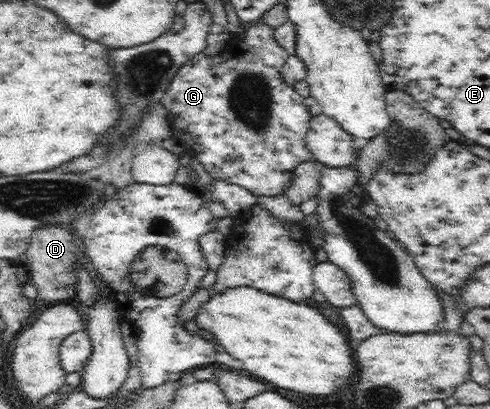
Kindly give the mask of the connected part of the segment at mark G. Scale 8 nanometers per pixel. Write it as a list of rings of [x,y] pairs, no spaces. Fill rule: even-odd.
[[[259,20],[251,23],[249,28],[244,30],[243,37],[239,38],[237,35],[231,36],[225,48],[218,55],[211,57],[202,52],[201,54],[195,54],[187,64],[183,64],[177,70],[177,74],[171,80],[171,84],[165,90],[165,94],[163,94],[160,102],[167,109],[173,135],[179,134],[179,144],[185,150],[191,150],[196,161],[204,166],[204,169],[213,179],[241,186],[243,189],[252,192],[255,196],[277,196],[283,194],[283,189],[287,189],[289,184],[291,184],[293,171],[299,164],[311,159],[311,151],[306,145],[306,134],[307,130],[309,130],[309,120],[311,120],[312,114],[308,111],[304,97],[295,91],[293,84],[287,84],[281,74],[281,69],[289,56],[290,54],[277,43],[274,28]]]

